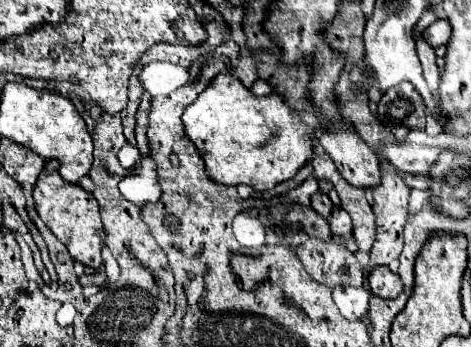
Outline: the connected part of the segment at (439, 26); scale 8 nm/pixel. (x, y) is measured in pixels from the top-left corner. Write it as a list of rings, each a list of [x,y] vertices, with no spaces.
[[[435,21],[431,23],[425,31],[423,31],[423,39],[431,45],[431,47],[439,47],[439,45],[445,45],[451,37],[451,25],[449,21]]]

